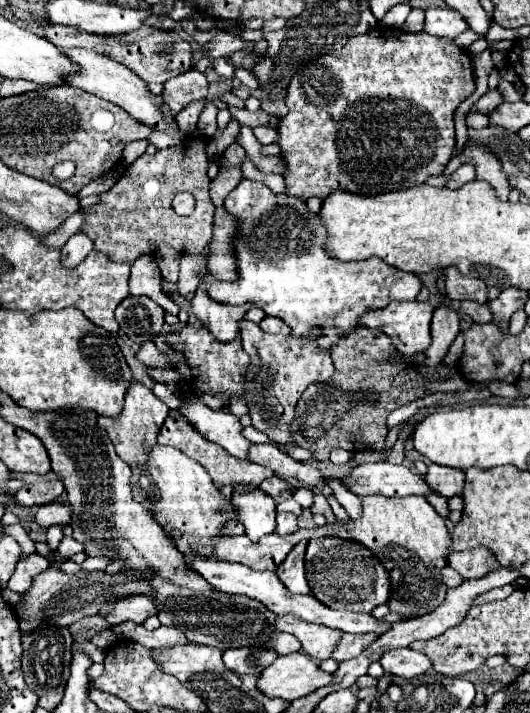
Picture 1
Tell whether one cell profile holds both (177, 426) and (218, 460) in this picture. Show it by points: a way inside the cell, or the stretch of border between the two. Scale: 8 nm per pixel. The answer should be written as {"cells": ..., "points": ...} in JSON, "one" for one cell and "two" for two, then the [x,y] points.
{"cells":"one","points":[[202,446],[208,460]]}

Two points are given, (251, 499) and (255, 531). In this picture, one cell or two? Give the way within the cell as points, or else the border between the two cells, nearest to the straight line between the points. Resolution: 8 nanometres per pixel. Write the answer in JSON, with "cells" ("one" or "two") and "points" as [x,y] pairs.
{"cells":"one","points":[[251,515]]}

